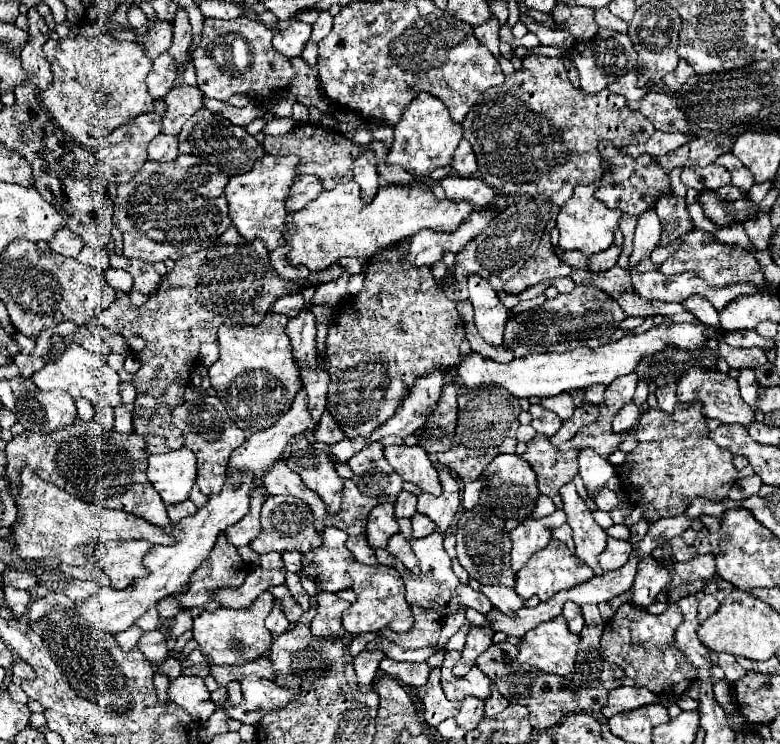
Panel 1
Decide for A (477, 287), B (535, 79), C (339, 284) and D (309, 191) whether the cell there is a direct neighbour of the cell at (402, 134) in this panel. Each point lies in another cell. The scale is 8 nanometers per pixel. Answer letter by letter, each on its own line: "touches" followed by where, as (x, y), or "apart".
A: apart
B: touches (462, 130)
C: apart
D: apart

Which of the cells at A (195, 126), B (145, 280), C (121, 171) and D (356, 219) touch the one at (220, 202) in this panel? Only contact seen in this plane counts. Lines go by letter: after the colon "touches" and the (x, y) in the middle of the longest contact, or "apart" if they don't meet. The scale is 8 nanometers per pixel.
A: touches (208, 162)
B: touches (137, 259)
C: touches (134, 175)
D: apart

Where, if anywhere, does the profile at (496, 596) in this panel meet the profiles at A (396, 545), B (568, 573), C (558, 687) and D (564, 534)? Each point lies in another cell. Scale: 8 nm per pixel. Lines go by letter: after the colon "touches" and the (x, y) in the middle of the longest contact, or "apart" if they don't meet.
A: apart
B: touches (518, 594)
C: apart
D: apart

